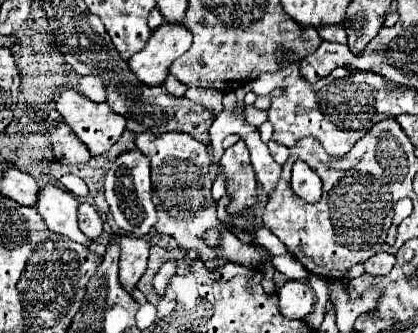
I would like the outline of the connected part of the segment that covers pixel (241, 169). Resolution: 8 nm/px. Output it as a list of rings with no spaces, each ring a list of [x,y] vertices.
[[[237,140],[233,146],[225,150],[219,166],[227,178],[227,194],[231,196],[227,212],[237,214],[249,210],[257,200],[257,180],[245,140]]]

